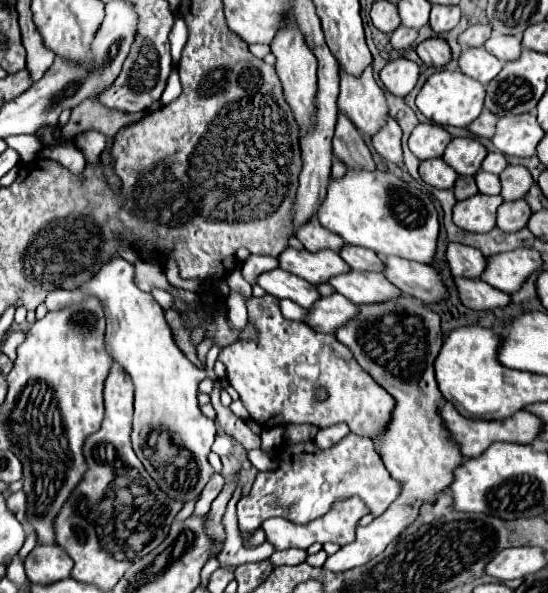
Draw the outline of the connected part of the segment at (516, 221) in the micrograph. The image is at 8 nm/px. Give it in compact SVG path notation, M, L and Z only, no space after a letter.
M526 200L502 202L496 214L496 226L504 232L516 232L528 224L530 216L532 216L532 210L526 204Z

